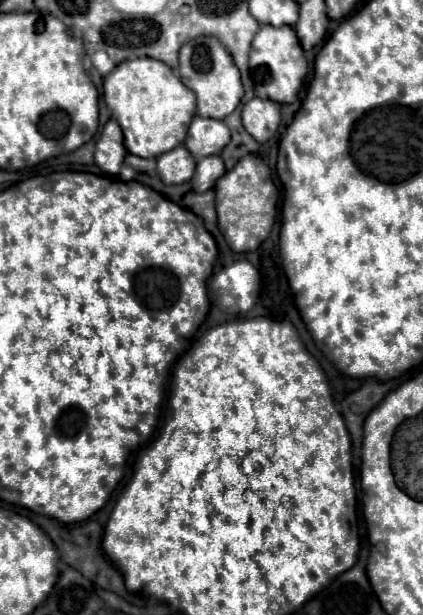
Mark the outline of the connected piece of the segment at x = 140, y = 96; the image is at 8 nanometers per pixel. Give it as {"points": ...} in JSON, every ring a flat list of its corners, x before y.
{"points":[[136,58,136,60,124,60,118,64,106,78,104,78,104,100,108,108,112,110,112,118,118,120,122,132,124,132,124,146,130,154,140,158,156,158,174,146,182,144,186,140,188,124,192,122,196,114,196,96,190,88,182,84,178,74,166,66,160,60,154,58]]}

